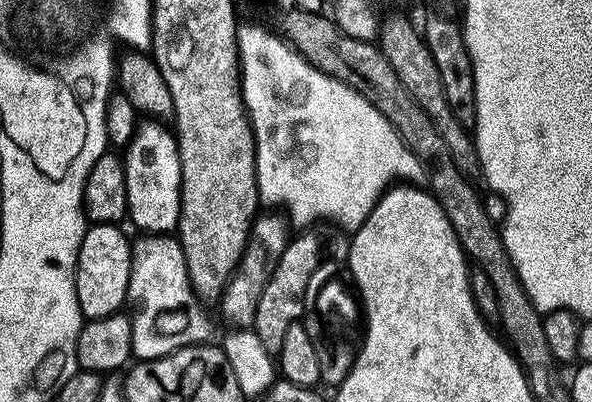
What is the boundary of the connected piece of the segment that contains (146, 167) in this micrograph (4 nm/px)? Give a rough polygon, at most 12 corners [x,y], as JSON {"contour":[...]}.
{"contour":[[147,121],[125,151],[130,222],[170,236],[181,217],[179,141]]}

